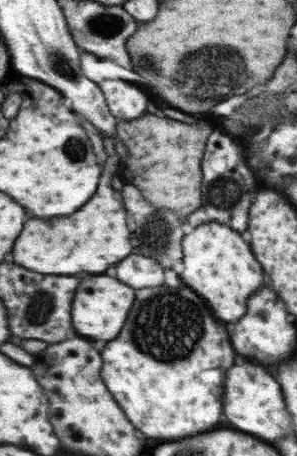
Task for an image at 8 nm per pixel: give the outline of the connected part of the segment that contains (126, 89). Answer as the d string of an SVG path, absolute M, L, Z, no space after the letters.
M104 79L99 83L100 90L106 97L107 107L115 119L138 119L146 113L146 97L140 89L126 81Z

